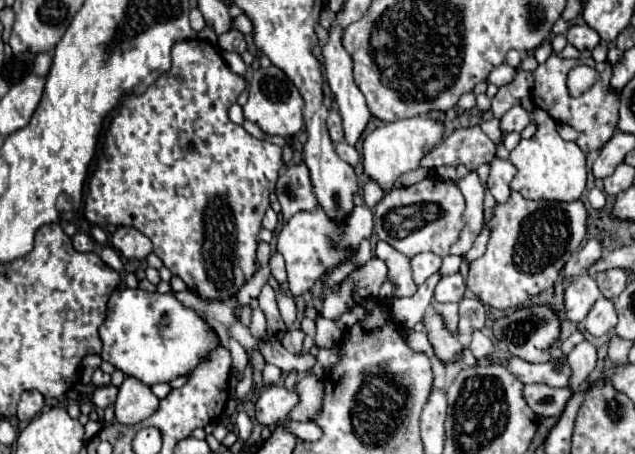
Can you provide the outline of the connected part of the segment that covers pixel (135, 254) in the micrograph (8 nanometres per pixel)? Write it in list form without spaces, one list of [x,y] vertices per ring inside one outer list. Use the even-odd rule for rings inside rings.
[[[119,226],[111,236],[111,244],[121,256],[129,260],[143,260],[151,252],[151,240],[131,226]]]

